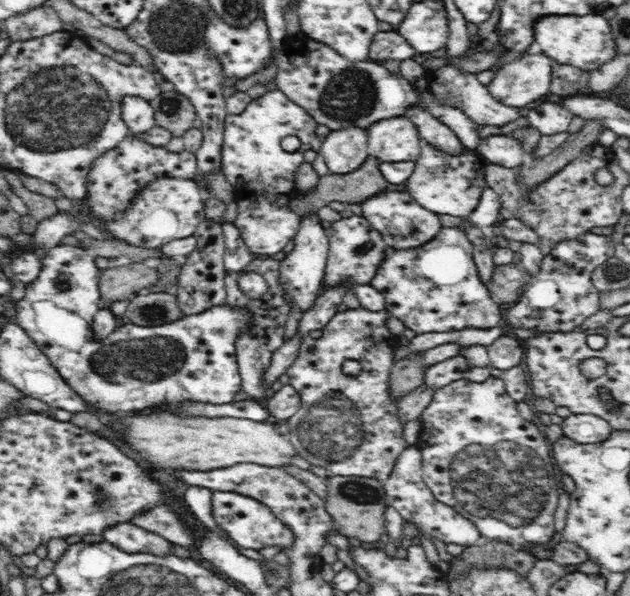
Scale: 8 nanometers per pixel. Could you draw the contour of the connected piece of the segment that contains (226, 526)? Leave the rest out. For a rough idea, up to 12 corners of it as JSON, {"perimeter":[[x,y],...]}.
{"perimeter":[[212,492],[213,520],[241,547],[287,550],[293,531],[265,503]]}

